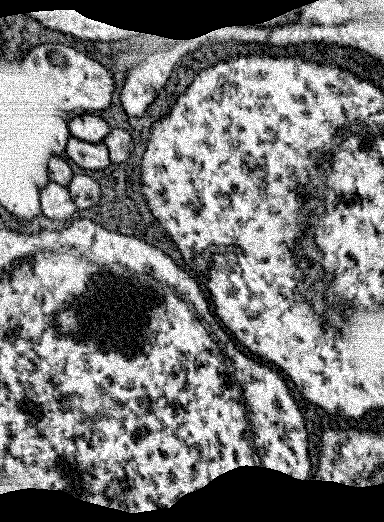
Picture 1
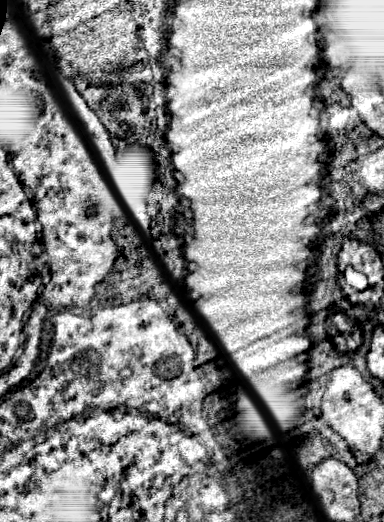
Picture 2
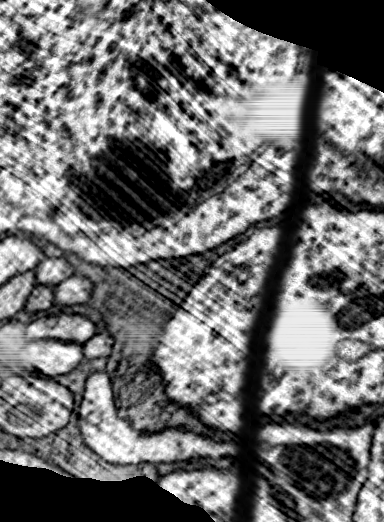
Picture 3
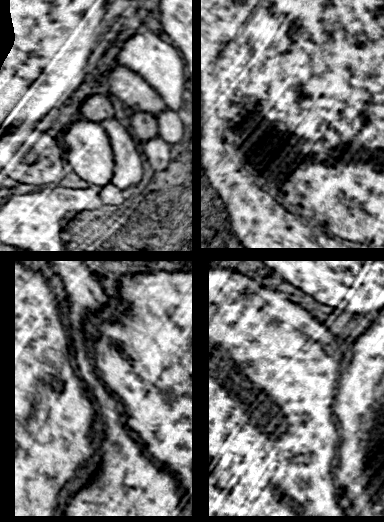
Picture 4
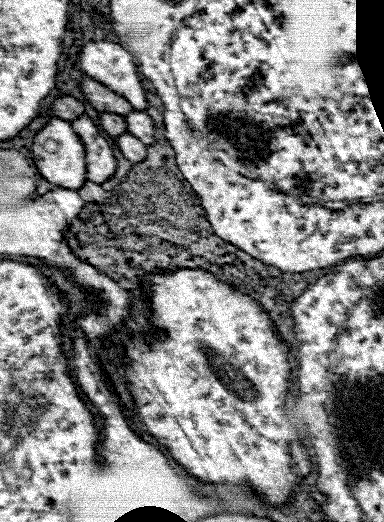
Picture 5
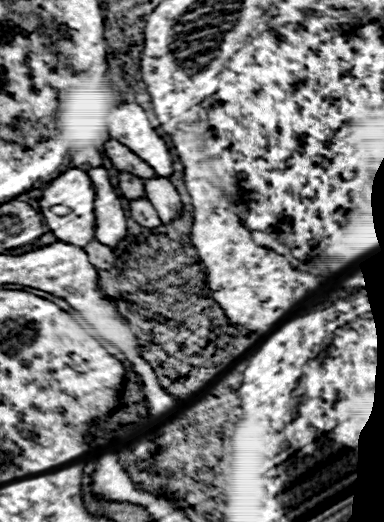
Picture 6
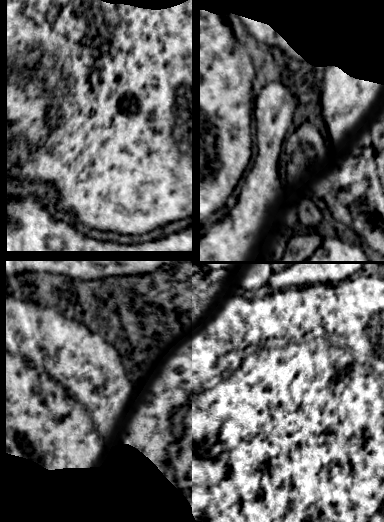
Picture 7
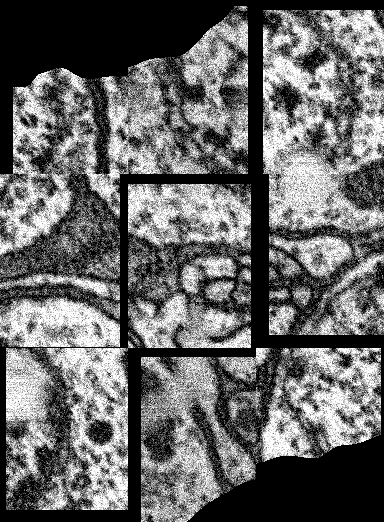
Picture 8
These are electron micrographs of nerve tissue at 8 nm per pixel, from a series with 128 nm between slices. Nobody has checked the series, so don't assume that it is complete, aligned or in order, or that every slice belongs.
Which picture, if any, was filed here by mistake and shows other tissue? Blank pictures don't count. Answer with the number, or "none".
2

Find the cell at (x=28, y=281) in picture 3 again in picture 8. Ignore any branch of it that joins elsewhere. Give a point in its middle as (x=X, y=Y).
(x=286, y=268)

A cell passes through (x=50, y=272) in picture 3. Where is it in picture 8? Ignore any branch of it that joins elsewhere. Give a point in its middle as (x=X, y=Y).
(x=214, y=265)

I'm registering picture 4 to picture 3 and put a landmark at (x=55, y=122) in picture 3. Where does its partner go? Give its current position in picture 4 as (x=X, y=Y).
(x=305, y=61)

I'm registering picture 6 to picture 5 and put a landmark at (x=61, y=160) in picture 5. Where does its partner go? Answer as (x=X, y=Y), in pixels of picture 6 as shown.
(x=63, y=208)

